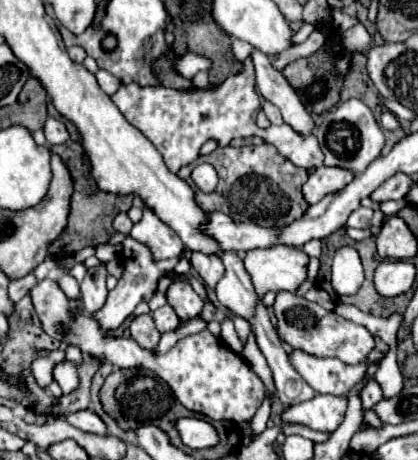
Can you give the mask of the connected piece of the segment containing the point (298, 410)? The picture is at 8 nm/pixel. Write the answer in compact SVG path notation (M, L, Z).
M314 395L310 401L292 405L284 411L284 421L308 425L310 429L332 433L344 421L348 409L346 395Z

